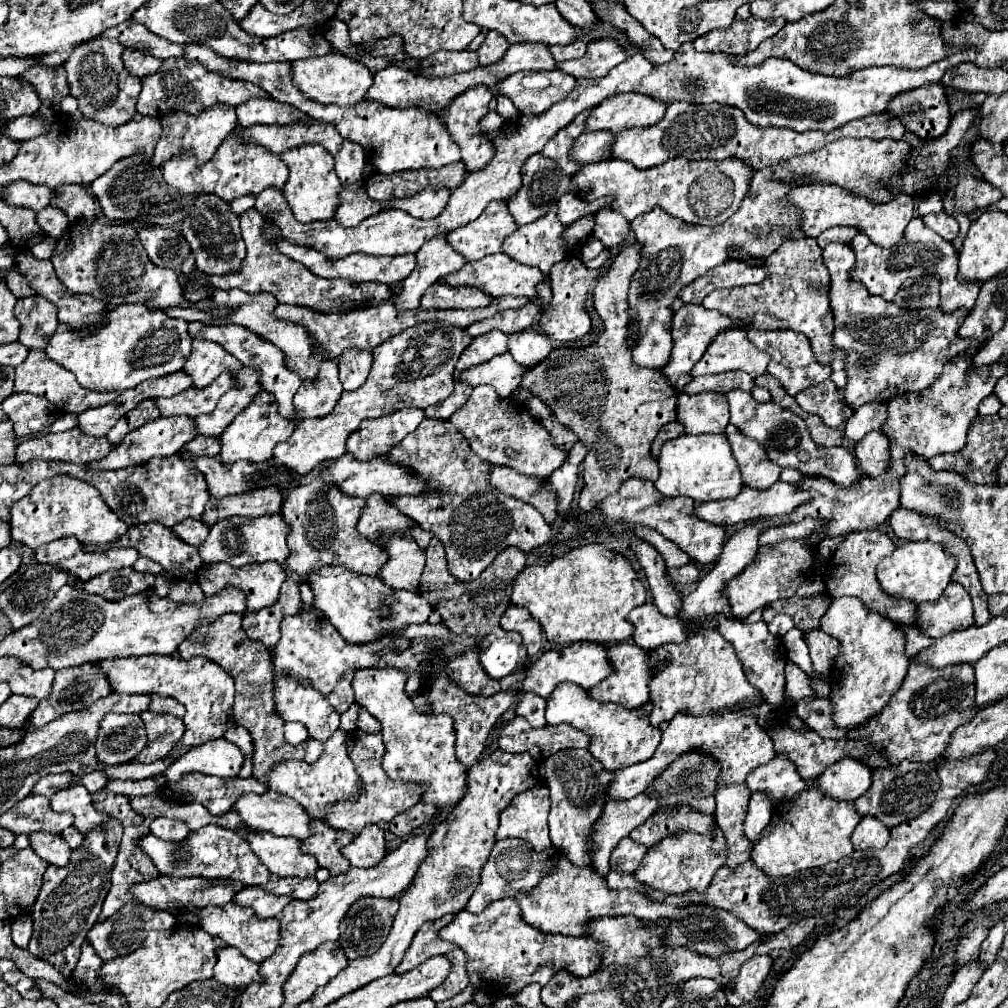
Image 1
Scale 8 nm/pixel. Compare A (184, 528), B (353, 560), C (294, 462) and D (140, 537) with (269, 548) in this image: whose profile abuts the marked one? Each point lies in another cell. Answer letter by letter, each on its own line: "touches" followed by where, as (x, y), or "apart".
A: touches (207, 537)
B: touches (286, 536)
C: apart
D: touches (199, 555)

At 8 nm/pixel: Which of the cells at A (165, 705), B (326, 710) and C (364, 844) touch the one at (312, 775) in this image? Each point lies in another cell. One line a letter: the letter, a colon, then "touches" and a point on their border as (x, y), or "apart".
A: apart
B: touches (331, 734)
C: apart

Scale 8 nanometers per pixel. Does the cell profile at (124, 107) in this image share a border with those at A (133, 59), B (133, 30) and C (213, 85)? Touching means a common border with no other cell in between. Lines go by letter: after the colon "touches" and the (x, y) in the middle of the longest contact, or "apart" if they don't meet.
A: touches (125, 67)
B: touches (113, 39)
C: touches (137, 97)

